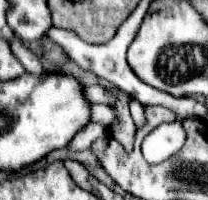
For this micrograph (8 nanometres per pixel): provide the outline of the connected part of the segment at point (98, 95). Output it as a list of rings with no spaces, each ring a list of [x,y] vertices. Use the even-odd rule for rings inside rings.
[[[100,85],[86,86],[84,92],[85,97],[92,103],[112,106],[116,102],[115,98],[111,95],[108,96],[108,93]]]

